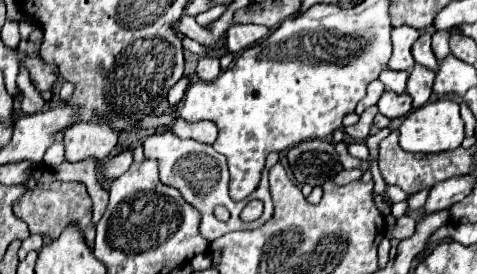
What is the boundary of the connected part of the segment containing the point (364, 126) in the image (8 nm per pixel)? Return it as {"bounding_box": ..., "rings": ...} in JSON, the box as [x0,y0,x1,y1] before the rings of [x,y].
{"bounding_box":[344,106,378,140],"rings":[[[370,106],[362,112],[360,120],[354,124],[354,126],[348,126],[344,128],[348,136],[352,136],[354,140],[366,140],[370,136],[370,128],[374,124],[374,116],[378,114],[378,106]]]}

